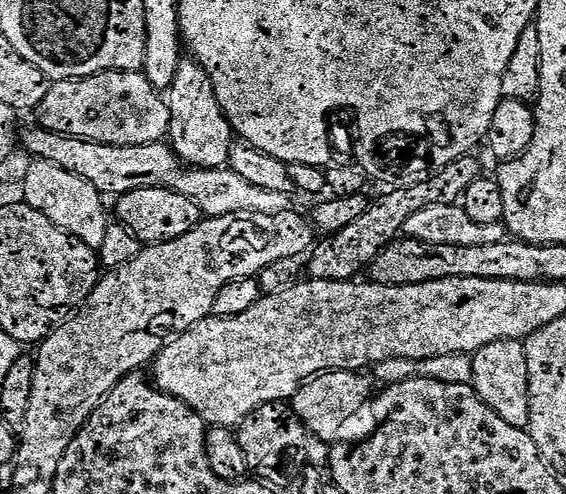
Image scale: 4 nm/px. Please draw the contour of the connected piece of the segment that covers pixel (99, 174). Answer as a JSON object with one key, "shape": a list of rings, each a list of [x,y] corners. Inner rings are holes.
{"shape":[[[41,126],[33,127],[27,132],[25,129],[24,132],[24,144],[26,140],[26,148],[31,152],[31,157],[56,162],[56,166],[64,166],[64,170],[96,186],[96,190],[106,198],[117,198],[132,190],[161,188],[171,179],[170,168],[177,169],[180,164],[178,157],[174,155],[173,147],[166,142],[144,146],[112,146],[97,144],[91,140],[77,140],[75,136],[49,132]]]}

